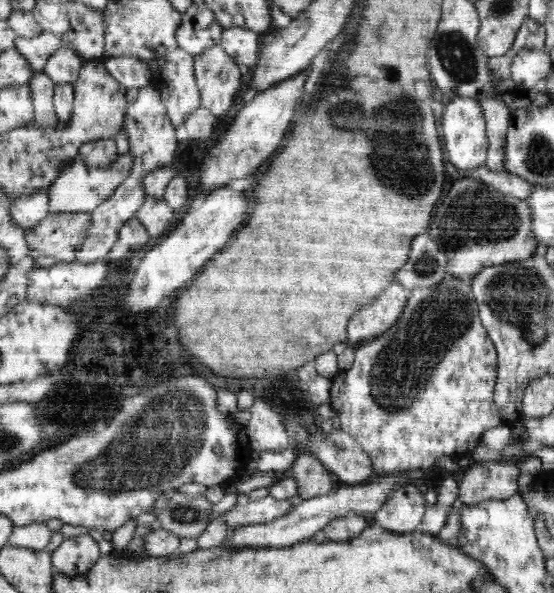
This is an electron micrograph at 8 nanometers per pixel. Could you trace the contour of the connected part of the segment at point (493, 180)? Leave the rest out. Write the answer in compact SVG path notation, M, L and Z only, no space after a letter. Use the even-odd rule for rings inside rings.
M486 165L467 171L467 175L517 199L527 200L533 193L533 184L526 179L507 171L491 171Z

